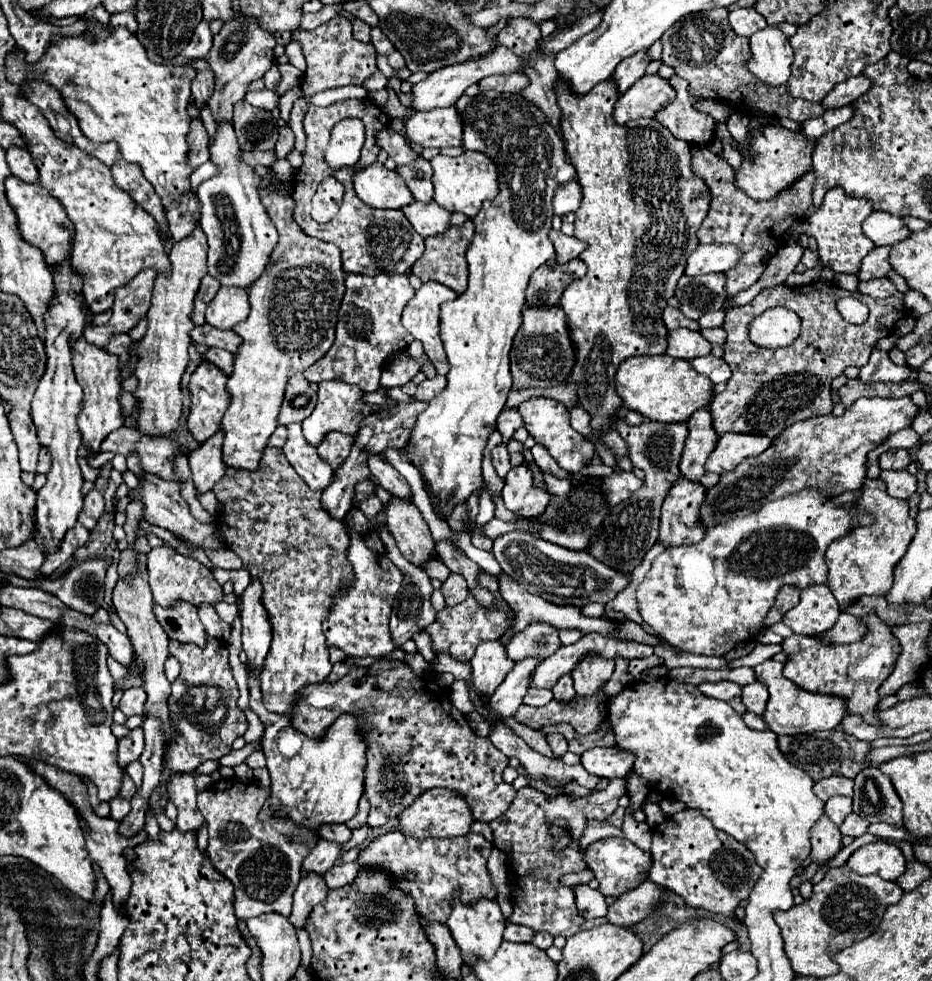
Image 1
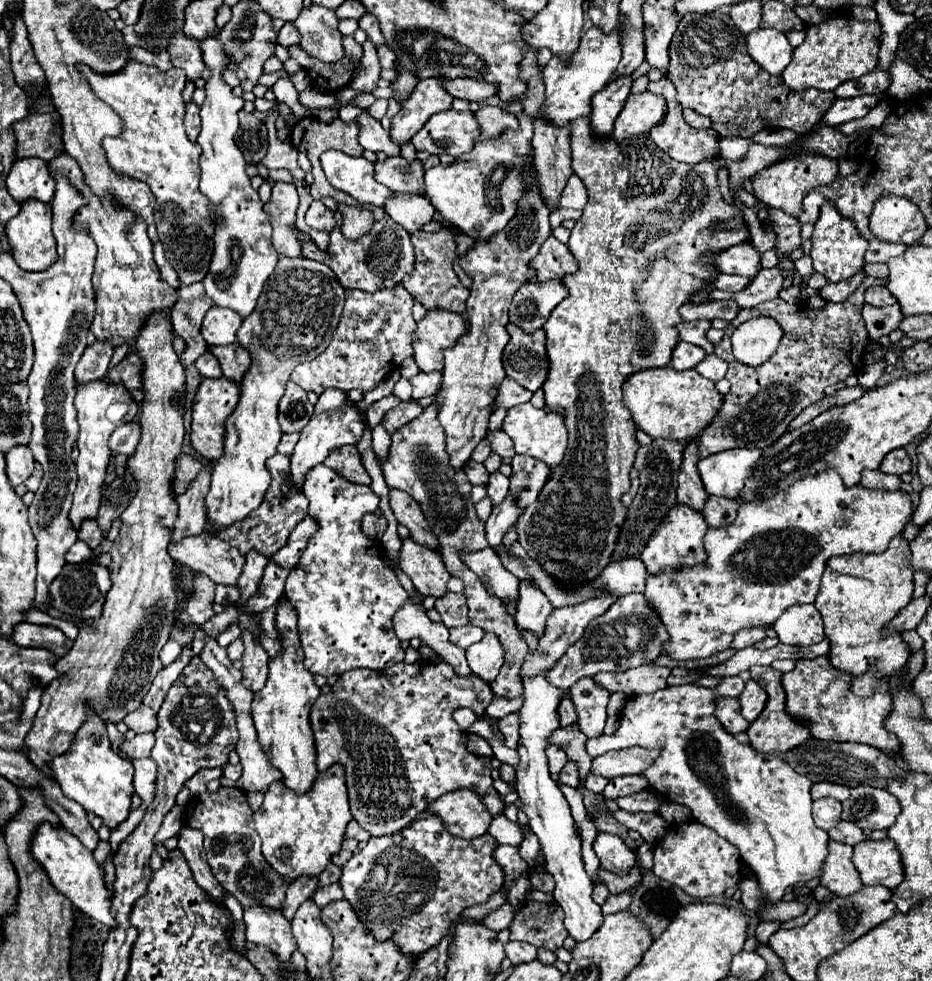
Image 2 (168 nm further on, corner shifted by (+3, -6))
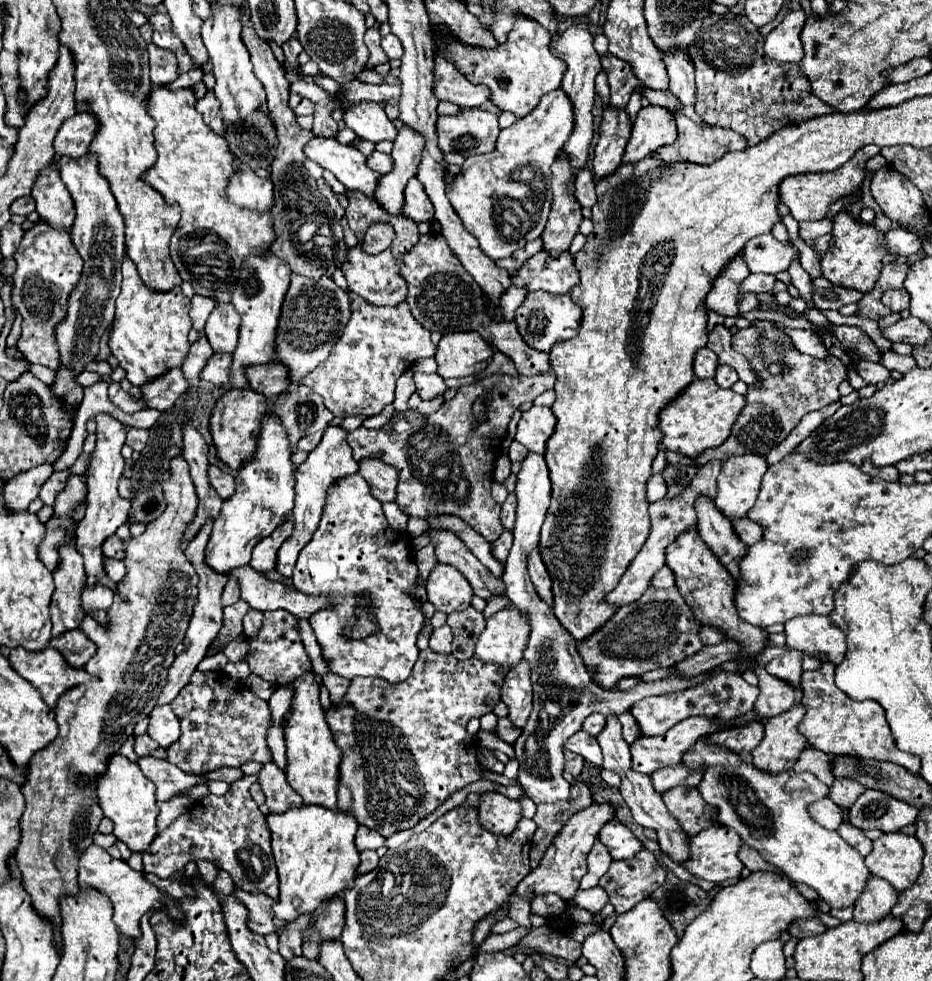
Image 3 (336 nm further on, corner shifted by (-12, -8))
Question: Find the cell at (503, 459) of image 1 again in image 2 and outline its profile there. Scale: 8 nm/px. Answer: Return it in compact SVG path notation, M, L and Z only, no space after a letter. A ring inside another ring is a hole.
M496 471L496 473L490 473L490 483L488 483L488 497L492 499L492 503L494 505L498 505L504 497L506 497L506 493L508 493L508 477L506 475L502 475L500 471Z

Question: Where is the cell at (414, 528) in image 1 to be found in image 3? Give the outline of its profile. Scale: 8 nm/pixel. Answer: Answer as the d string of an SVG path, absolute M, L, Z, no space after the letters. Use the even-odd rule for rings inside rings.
M437 563L427 581L427 595L437 611L449 615L471 607L473 591L469 581L455 567Z

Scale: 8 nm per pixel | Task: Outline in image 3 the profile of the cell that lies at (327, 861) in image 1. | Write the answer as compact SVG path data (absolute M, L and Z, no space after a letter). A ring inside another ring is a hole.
M303 915L303 917L299 917L299 921L295 919L285 927L283 935L279 937L279 953L283 955L285 961L291 961L293 957L301 955L301 935L299 933L303 931L303 925L307 925L309 921L311 921L311 917Z

